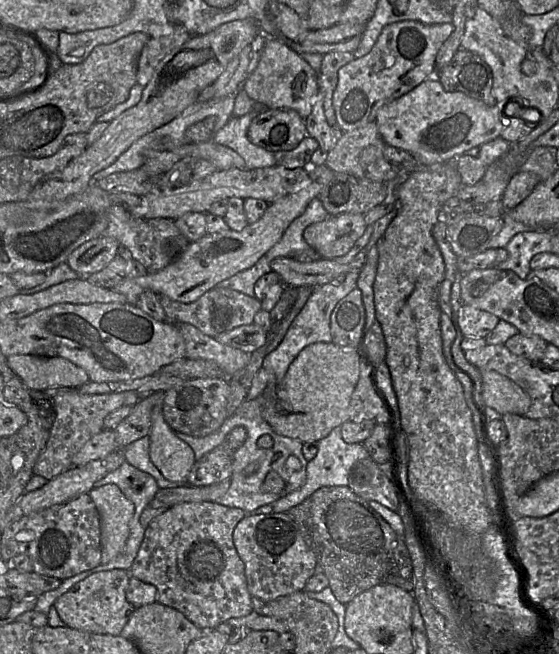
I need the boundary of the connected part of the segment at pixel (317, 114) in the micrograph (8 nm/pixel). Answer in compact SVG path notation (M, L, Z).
M319 81L318 94L313 102L311 113L305 119L307 136L313 137L319 143L319 147L330 151L341 138L344 131L338 126L331 126L327 122L324 107L324 87Z

